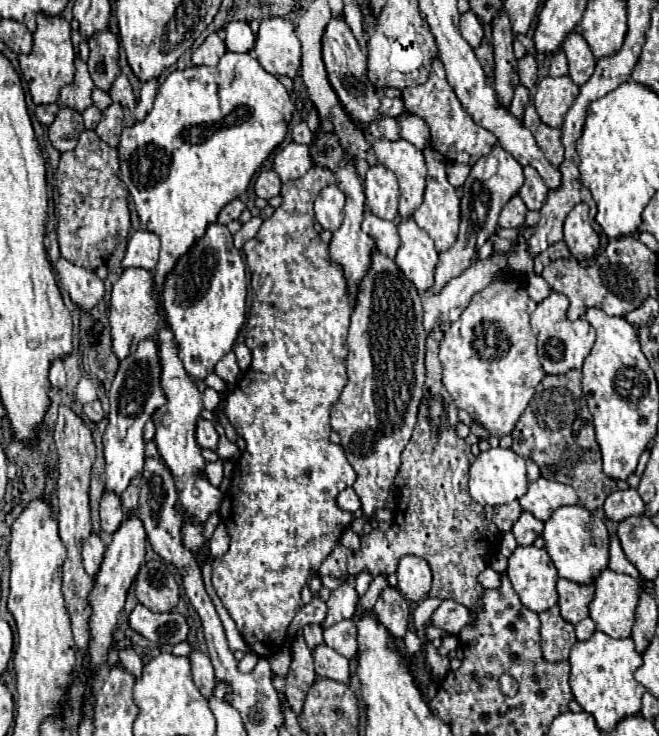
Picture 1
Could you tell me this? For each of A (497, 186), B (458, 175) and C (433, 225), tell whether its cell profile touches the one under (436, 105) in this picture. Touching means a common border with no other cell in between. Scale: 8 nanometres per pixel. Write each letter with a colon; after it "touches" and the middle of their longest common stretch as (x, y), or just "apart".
A: touches (486, 154)
B: touches (460, 162)
C: touches (440, 153)

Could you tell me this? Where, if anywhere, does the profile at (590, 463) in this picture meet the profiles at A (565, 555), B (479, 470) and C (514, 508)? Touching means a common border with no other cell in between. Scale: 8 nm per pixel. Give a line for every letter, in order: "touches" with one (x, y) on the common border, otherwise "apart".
A: touches (586, 508)
B: touches (517, 453)
C: apart

